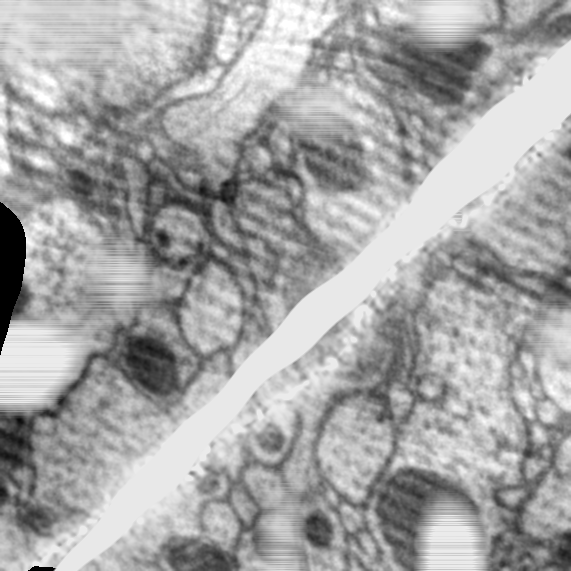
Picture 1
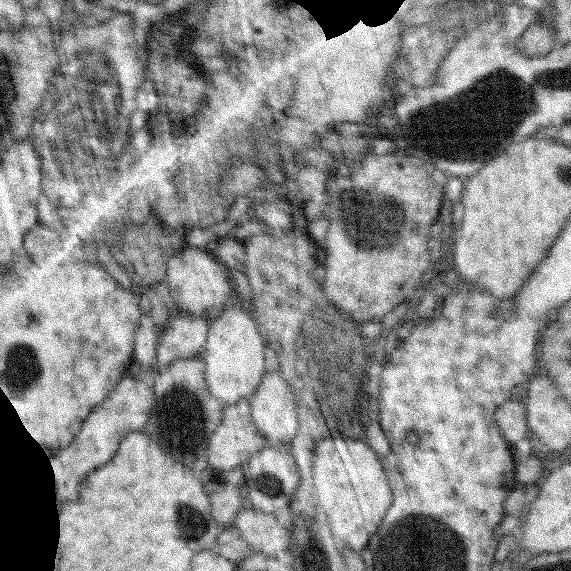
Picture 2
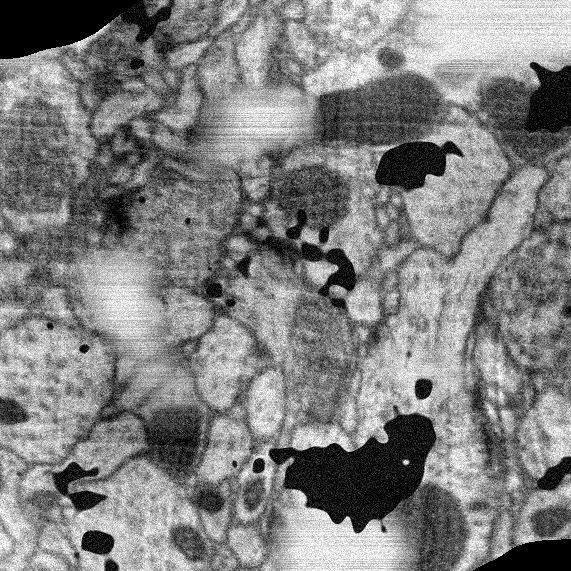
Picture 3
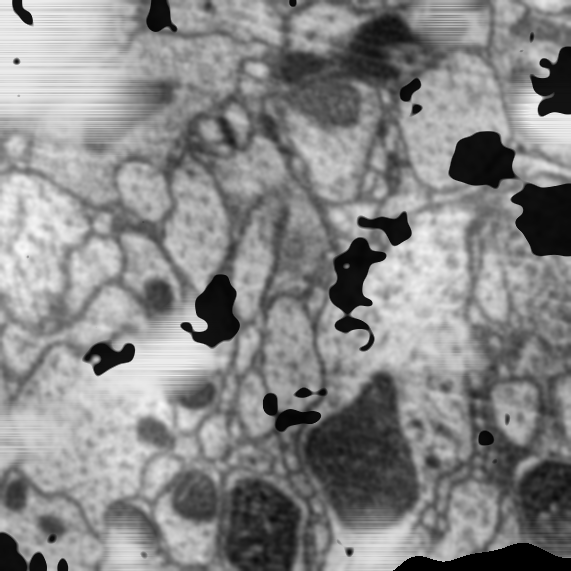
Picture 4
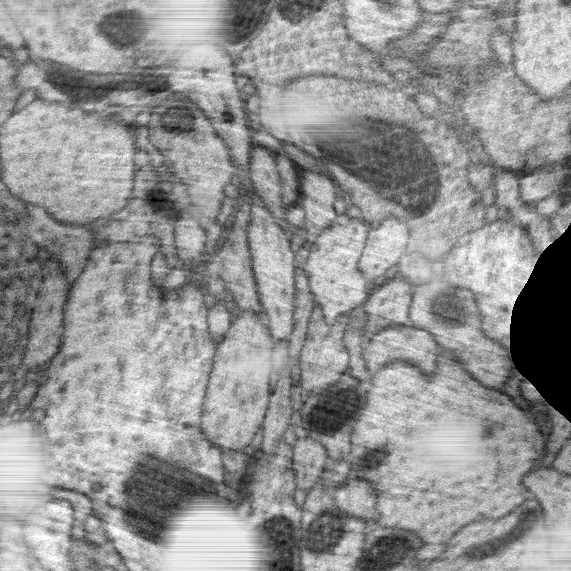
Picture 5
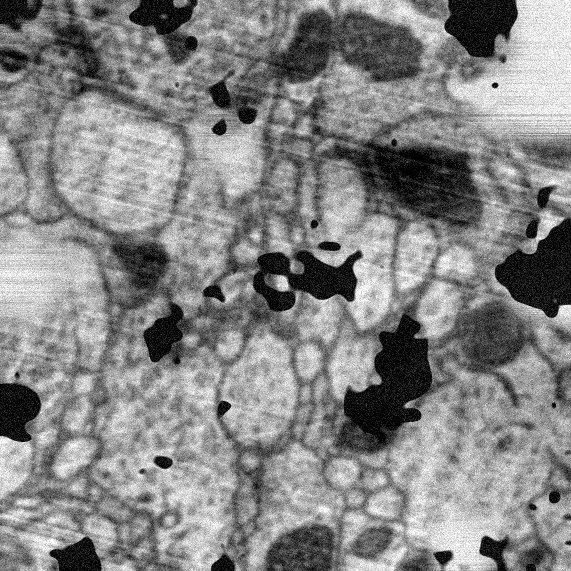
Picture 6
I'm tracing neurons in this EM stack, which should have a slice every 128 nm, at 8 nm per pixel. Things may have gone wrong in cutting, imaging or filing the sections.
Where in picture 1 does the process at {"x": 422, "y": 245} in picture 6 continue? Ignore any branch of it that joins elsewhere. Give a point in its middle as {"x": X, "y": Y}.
{"x": 175, "y": 233}

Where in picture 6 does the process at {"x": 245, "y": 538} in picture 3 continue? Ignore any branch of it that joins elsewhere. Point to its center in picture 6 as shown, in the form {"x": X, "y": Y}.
{"x": 340, "y": 472}

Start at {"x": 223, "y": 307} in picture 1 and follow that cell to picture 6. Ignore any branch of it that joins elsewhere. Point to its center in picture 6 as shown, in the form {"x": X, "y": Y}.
{"x": 361, "y": 277}

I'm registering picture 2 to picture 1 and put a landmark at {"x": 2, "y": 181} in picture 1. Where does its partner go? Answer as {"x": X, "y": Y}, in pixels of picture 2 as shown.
{"x": 12, "y": 273}

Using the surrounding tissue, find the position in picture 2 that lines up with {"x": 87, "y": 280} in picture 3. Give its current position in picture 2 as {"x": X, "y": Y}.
{"x": 125, "y": 228}

